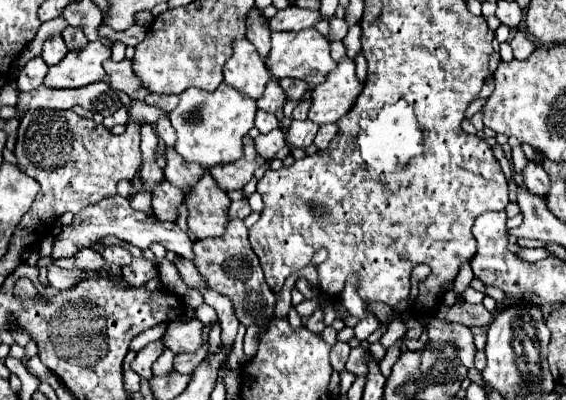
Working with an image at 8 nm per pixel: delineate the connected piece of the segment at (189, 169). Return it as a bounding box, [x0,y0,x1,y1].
[163,147,205,193]

